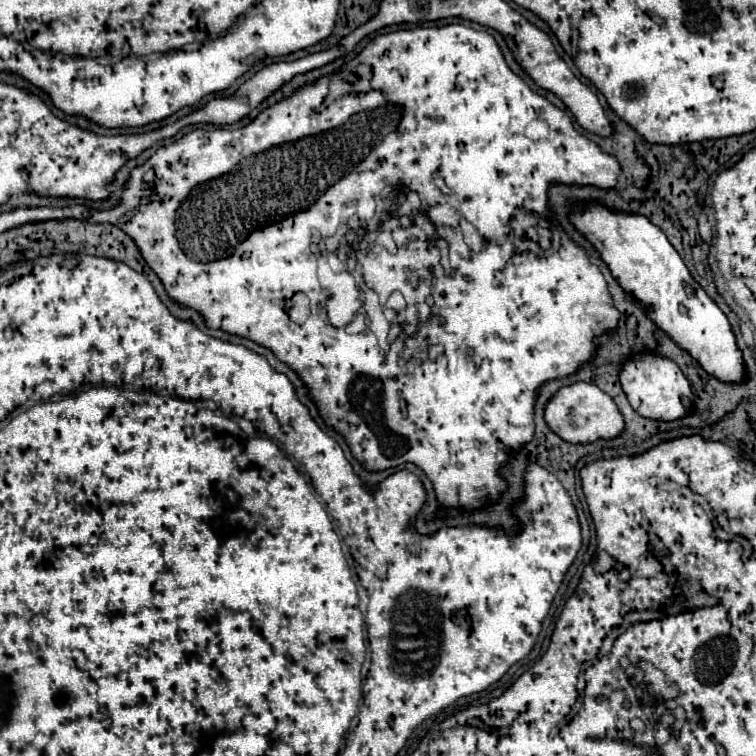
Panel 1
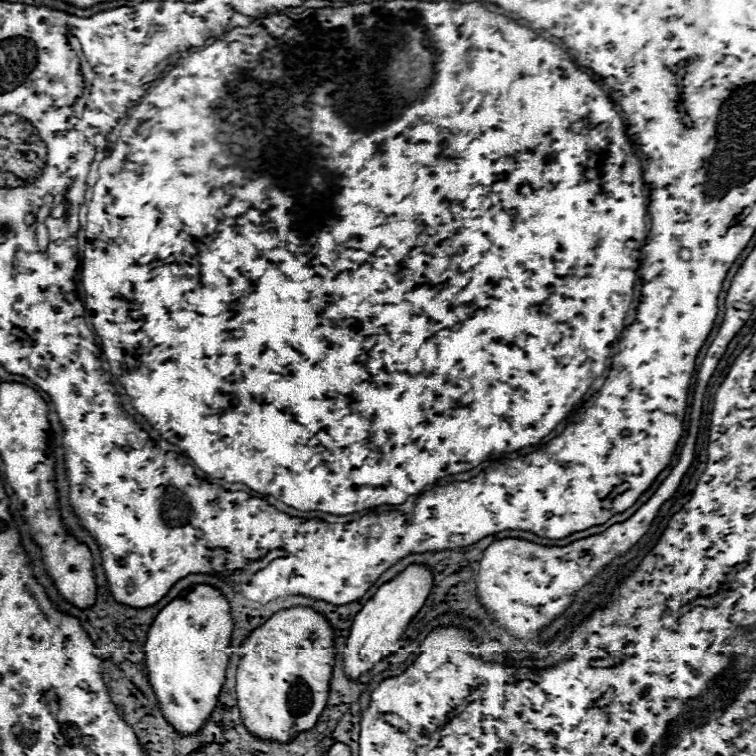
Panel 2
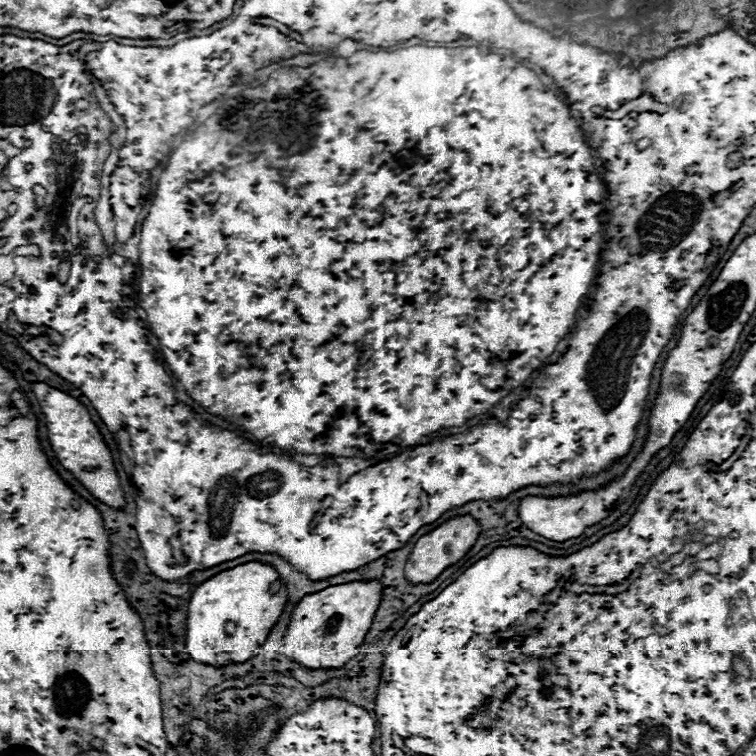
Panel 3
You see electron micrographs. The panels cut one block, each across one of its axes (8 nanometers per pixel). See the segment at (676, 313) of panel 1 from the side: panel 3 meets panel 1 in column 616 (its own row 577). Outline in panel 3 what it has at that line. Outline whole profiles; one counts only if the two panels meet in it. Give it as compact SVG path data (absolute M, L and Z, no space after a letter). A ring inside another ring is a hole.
M248 562L232 570L224 570L204 584L200 584L188 606L188 634L186 650L196 662L208 666L226 666L234 662L250 660L256 650L266 642L270 630L278 622L288 602L288 592L284 586L274 586L280 582L280 574L270 564ZM226 622L234 622L234 634L226 632Z

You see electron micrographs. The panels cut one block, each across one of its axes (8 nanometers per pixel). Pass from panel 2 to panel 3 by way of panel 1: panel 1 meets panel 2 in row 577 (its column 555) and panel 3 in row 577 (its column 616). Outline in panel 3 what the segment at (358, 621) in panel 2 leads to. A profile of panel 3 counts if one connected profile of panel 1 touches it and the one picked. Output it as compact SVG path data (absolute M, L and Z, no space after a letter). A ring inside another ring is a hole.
M470 514L466 516L454 516L446 522L442 522L436 530L428 532L426 536L422 536L414 548L412 548L412 554L406 562L406 578L412 582L412 584L424 584L424 582L432 582L444 568L448 568L450 564L458 562L462 556L468 554L468 550L474 546L474 542L478 540L478 534L480 534L480 524L478 520L474 520Z

